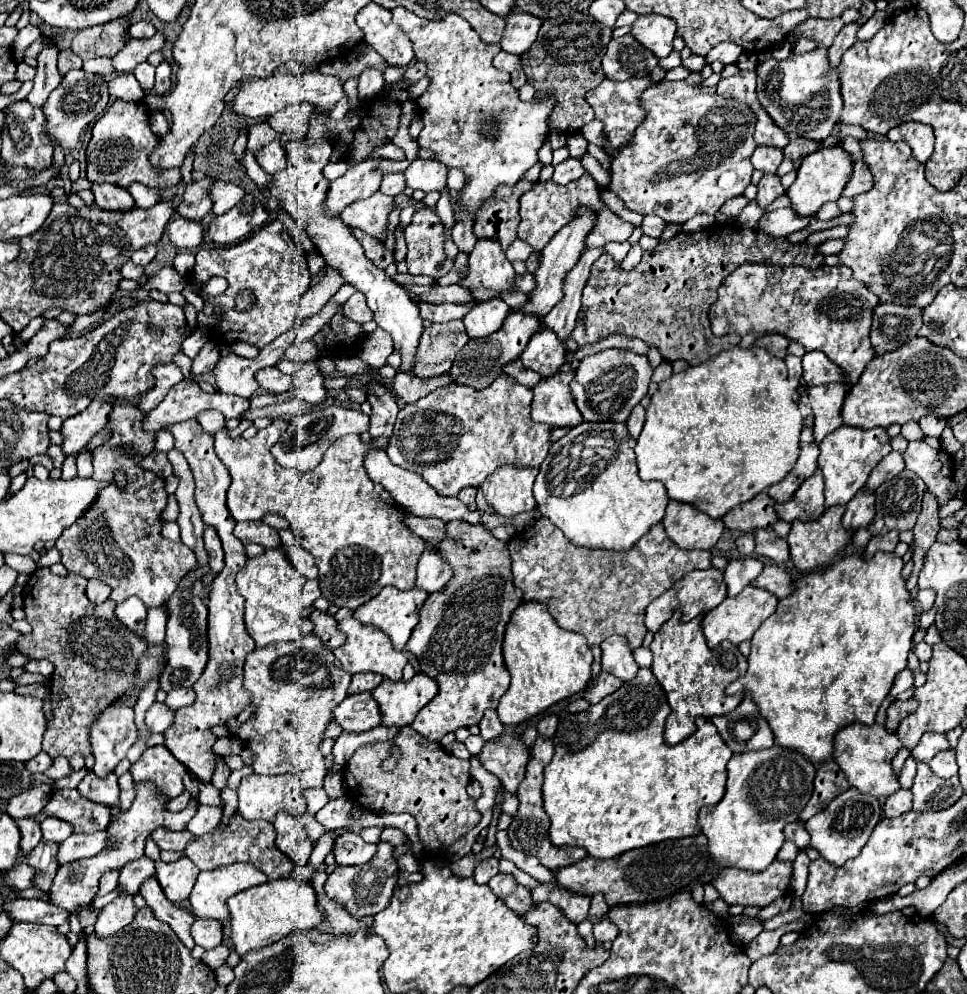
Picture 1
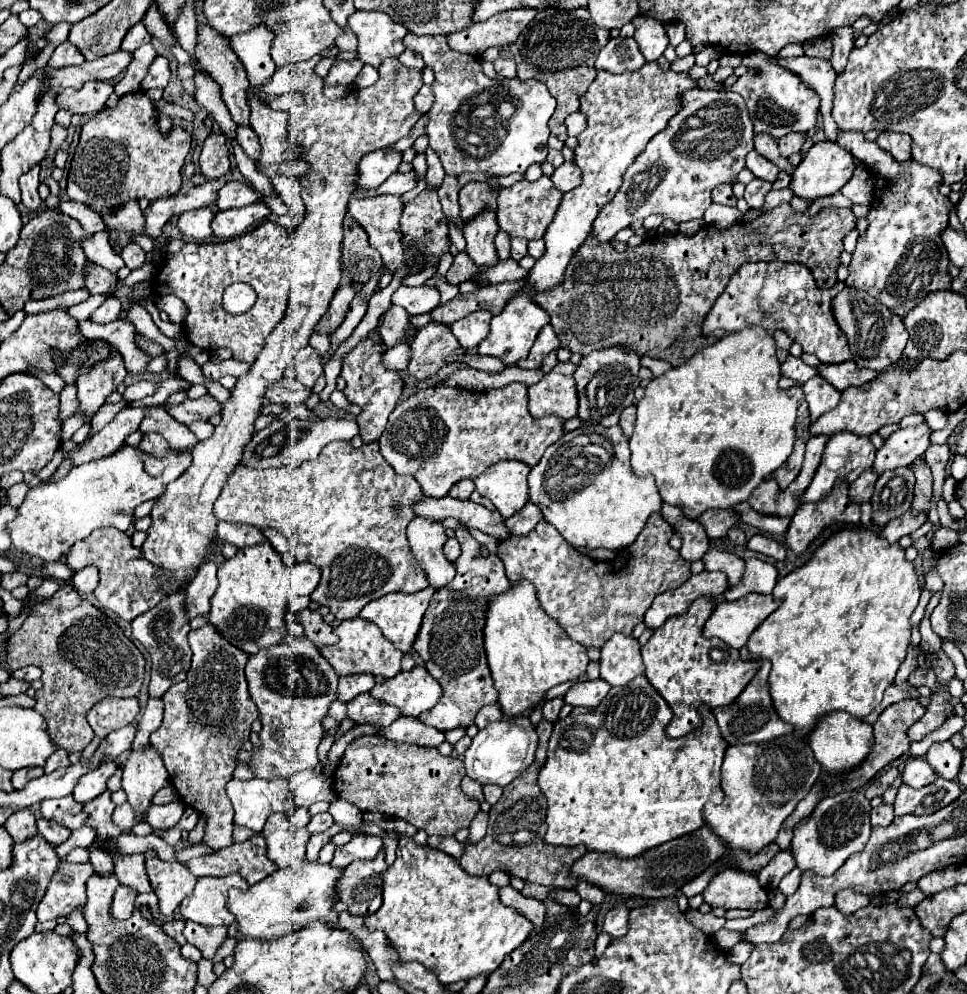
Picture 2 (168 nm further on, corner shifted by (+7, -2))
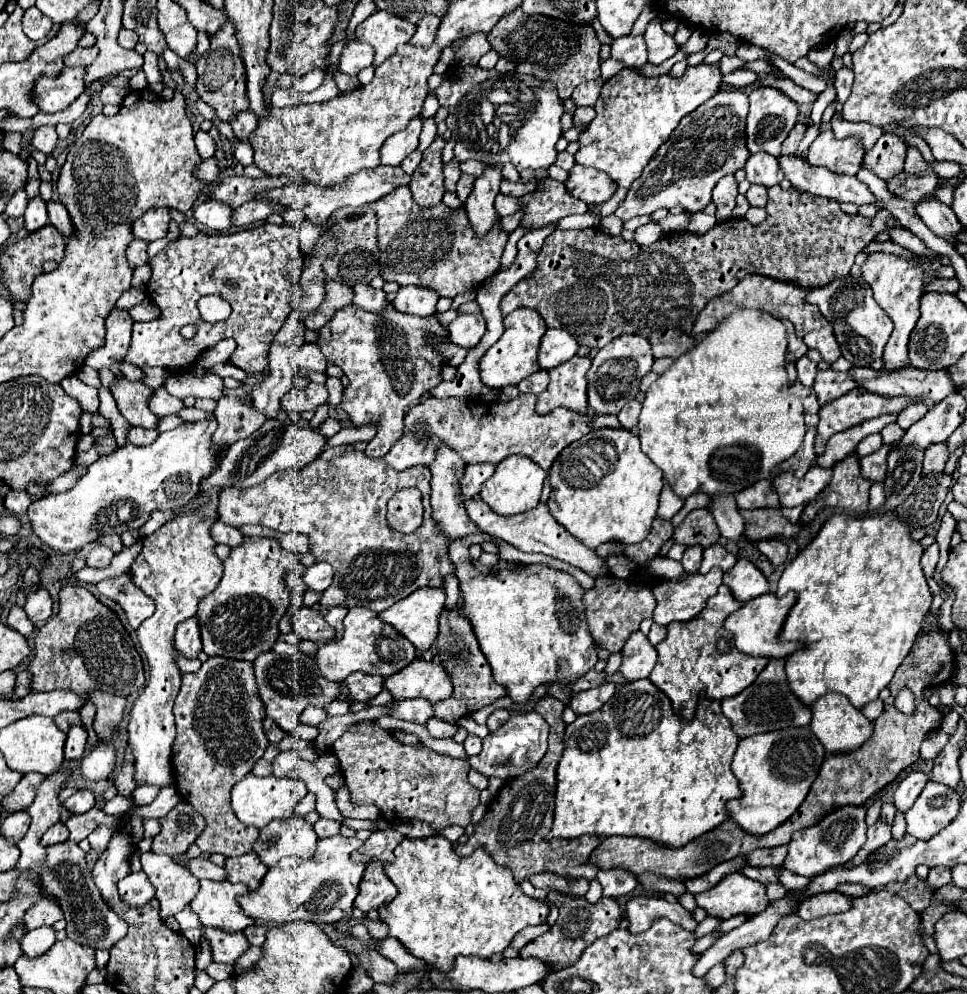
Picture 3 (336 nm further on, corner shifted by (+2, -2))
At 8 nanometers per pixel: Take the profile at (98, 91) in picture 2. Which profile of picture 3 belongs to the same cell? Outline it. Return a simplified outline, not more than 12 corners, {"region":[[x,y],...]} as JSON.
{"region":[[112,83],[100,91],[102,103],[120,105],[128,89]]}

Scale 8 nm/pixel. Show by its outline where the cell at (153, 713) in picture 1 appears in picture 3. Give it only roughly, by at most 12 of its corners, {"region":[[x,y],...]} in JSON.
{"region":[[100,745],[82,759],[86,781],[100,781],[114,771],[114,749]]}

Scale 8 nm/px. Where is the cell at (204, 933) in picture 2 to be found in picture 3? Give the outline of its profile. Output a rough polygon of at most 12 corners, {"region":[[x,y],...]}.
{"region":[[202,927],[216,963],[234,965],[250,947],[244,933]]}

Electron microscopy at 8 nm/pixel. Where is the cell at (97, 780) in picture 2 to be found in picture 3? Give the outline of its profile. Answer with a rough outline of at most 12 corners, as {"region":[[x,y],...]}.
{"region":[[78,791],[62,805],[78,815],[94,807],[92,791]]}

